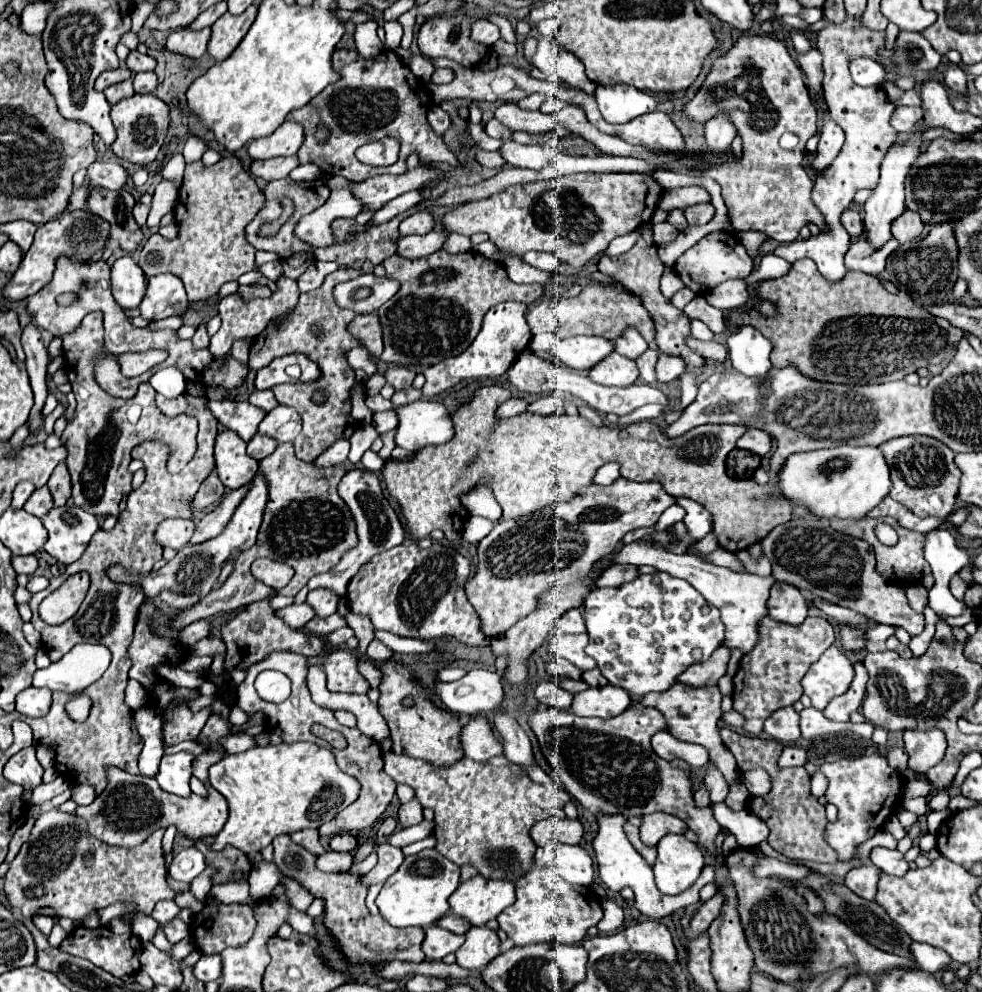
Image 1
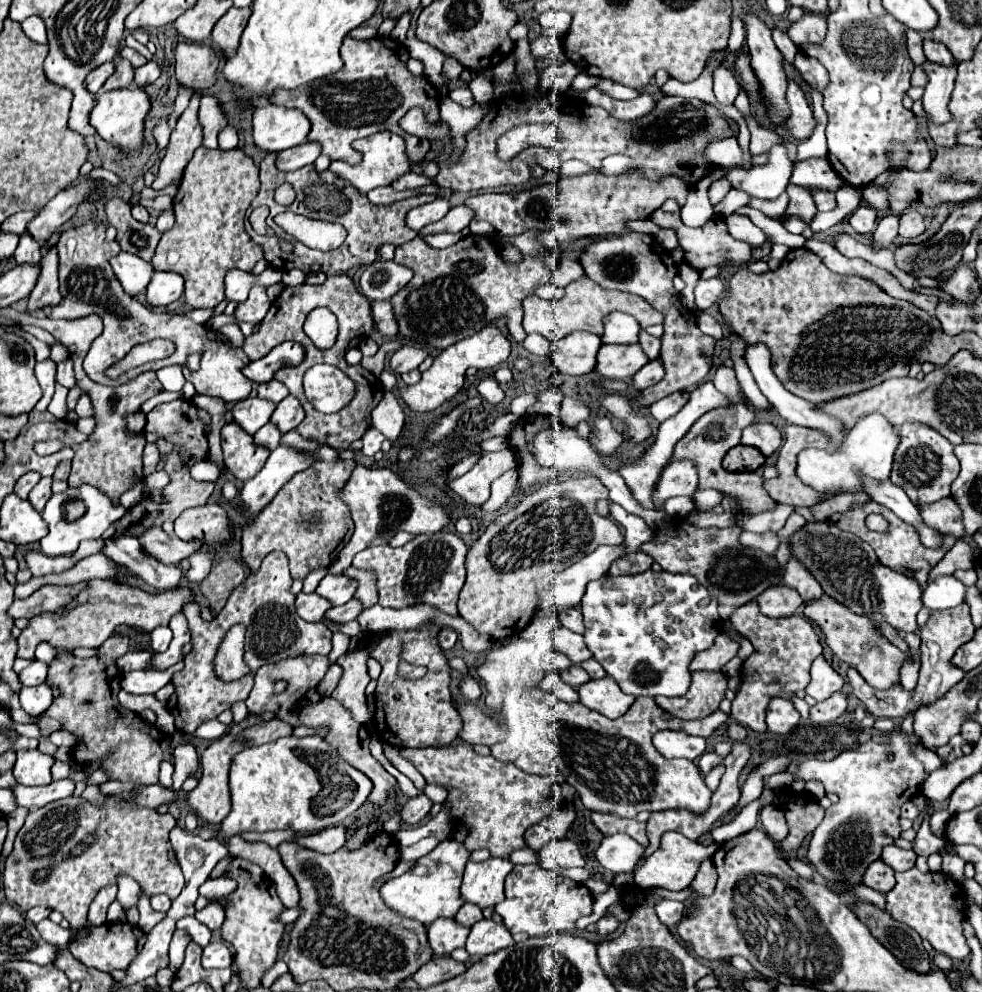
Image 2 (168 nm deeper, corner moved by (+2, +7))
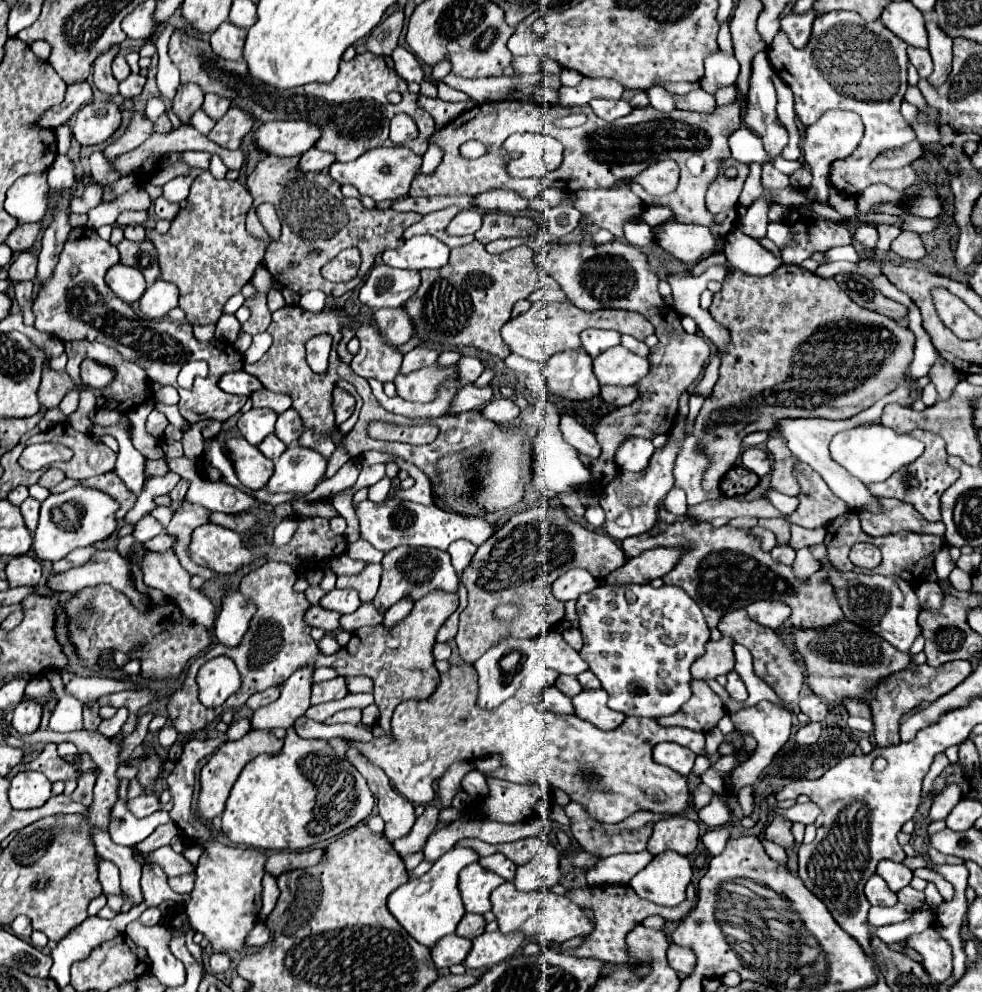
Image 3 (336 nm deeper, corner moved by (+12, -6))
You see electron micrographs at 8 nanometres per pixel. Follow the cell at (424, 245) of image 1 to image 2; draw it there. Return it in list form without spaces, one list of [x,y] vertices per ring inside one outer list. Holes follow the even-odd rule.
[[[457,205],[443,219],[439,219],[439,221],[429,223],[427,227],[423,227],[419,231],[419,235],[425,237],[427,233],[459,233],[459,231],[463,231],[471,223],[473,217],[475,217],[475,213],[473,213],[471,207]]]

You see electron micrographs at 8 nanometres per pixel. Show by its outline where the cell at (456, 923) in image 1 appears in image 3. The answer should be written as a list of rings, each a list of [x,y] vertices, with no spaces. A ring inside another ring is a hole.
[[[465,914],[465,916],[461,918],[455,934],[473,940],[473,938],[477,938],[479,934],[483,934],[483,928],[485,928],[483,916],[479,916],[479,914]]]

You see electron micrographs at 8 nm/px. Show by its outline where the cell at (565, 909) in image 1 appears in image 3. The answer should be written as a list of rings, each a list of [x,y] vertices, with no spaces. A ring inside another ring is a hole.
[[[503,882],[499,888],[491,892],[491,904],[493,904],[493,914],[499,924],[501,934],[511,934],[511,932],[521,932],[523,936],[531,940],[545,940],[545,942],[565,942],[573,936],[581,936],[591,932],[591,922],[585,918],[581,908],[573,904],[567,896],[559,896],[553,892],[519,892],[513,882]]]

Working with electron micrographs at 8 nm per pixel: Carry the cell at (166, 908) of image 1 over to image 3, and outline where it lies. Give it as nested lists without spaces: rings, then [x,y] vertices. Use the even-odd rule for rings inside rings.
[[[151,906],[151,908],[147,908],[147,910],[139,916],[139,922],[145,924],[145,926],[155,926],[155,924],[159,922],[159,918],[161,918],[159,908],[157,908],[157,906]]]

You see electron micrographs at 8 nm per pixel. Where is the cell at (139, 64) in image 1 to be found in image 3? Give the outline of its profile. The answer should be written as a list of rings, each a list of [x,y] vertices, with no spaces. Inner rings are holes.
[[[121,54],[115,56],[115,60],[113,60],[113,76],[121,82],[121,80],[125,80],[129,74],[131,74],[131,68],[129,68],[127,60],[125,60]]]

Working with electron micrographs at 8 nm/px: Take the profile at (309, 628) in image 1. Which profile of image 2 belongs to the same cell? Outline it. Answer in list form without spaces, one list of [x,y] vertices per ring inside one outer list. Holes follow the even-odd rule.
[[[351,599],[349,603],[333,607],[331,611],[327,611],[325,619],[331,619],[335,623],[347,623],[347,621],[357,619],[361,615],[361,611],[363,611],[363,603],[359,599]]]

